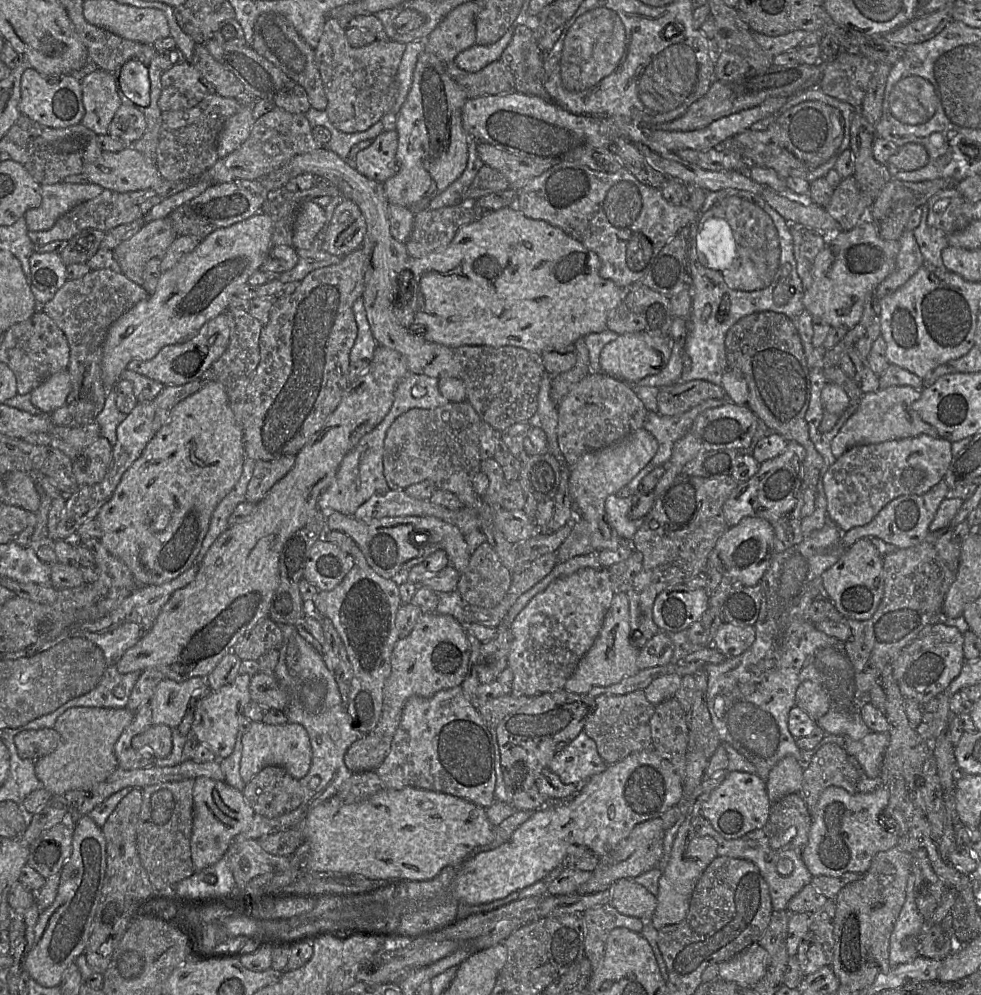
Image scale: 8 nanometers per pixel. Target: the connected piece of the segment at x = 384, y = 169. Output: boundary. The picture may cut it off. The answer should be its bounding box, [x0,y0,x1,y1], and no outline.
[353,130,398,184]

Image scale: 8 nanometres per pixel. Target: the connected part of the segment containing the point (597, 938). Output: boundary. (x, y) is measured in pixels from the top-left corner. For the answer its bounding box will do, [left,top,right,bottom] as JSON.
[583,903,642,973]

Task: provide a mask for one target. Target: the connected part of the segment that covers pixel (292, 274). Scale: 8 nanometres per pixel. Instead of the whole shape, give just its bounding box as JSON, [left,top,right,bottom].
[278,223,342,283]

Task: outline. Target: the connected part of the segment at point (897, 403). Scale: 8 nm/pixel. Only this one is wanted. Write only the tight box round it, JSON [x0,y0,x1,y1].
[831,386,939,459]

